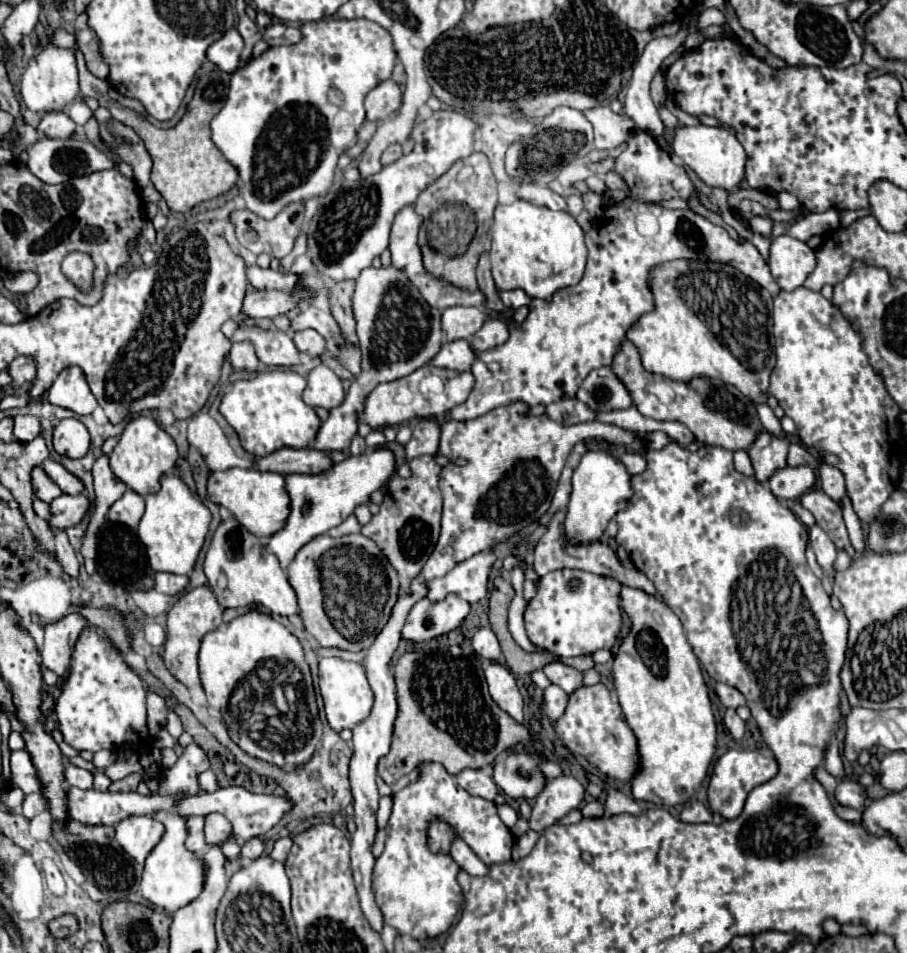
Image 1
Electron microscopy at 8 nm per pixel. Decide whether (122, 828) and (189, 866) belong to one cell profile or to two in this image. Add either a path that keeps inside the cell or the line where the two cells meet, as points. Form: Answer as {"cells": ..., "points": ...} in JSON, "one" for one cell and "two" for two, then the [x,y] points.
{"cells":"two","points":[[144,864],[150,852],[162,841],[162,836],[164,836],[166,831],[164,824],[157,818],[154,818],[153,815]]}

